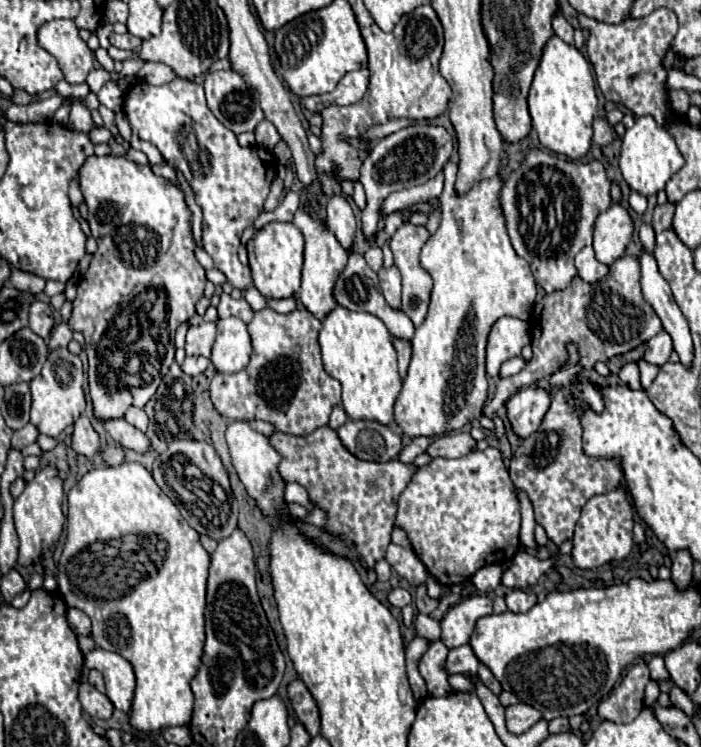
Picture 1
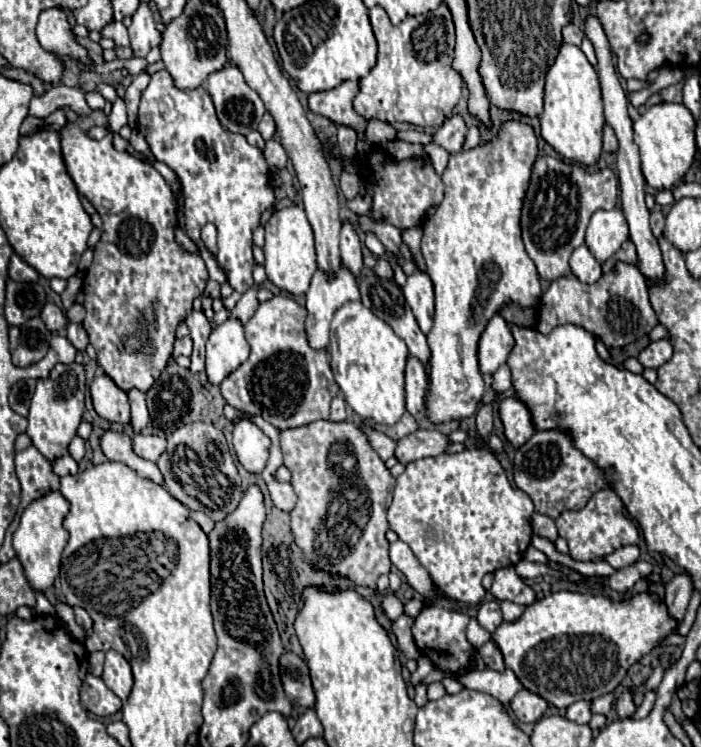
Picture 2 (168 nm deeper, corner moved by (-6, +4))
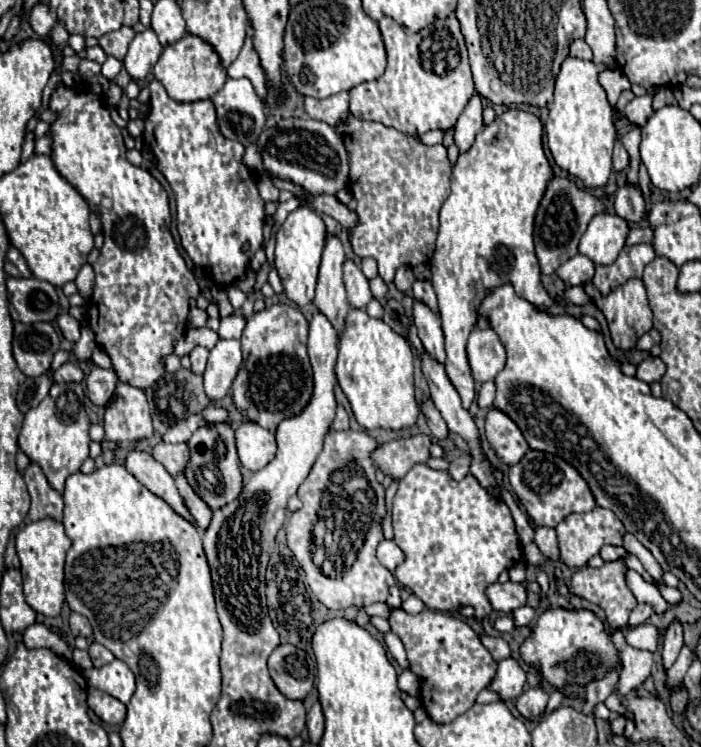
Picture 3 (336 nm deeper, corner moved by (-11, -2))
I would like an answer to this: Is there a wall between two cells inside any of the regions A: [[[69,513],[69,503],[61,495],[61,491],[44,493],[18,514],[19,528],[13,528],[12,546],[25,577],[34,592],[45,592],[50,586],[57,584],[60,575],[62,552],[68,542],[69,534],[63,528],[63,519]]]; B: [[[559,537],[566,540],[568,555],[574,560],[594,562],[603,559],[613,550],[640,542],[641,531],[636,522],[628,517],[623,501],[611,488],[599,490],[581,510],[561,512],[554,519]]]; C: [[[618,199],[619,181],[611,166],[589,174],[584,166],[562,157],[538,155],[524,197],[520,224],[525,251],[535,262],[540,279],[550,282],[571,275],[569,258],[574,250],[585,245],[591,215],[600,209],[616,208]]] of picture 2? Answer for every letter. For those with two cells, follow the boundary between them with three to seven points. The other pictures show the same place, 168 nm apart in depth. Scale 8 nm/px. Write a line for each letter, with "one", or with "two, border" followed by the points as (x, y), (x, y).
A: one
B: one
C: one

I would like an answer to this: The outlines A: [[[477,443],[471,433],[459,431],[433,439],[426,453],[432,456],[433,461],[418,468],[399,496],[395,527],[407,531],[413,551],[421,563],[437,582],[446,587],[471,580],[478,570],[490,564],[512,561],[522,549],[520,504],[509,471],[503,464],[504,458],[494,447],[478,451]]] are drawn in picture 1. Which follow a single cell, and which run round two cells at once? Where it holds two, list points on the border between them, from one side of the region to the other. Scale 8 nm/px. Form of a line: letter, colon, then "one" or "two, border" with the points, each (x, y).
A: two, border (477, 450), (459, 457), (438, 456), (433, 459)

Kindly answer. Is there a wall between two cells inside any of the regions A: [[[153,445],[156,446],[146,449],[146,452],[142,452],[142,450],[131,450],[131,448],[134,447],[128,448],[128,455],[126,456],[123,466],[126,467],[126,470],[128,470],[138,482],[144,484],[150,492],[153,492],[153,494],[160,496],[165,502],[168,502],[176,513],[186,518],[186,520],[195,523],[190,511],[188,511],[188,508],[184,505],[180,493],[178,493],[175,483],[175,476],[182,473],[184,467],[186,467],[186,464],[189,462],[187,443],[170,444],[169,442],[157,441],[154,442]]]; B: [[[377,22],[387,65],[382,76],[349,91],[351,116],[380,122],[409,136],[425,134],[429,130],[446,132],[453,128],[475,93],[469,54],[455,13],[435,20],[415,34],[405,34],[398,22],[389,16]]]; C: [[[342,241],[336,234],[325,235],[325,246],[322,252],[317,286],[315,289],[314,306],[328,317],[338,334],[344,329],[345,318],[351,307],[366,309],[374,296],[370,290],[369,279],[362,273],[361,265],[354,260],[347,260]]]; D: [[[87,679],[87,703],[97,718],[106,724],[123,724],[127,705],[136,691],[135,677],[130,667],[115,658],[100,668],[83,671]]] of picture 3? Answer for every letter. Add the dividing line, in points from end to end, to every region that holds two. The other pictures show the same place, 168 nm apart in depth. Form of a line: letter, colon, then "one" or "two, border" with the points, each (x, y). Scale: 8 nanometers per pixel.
A: two, border (149, 449), (151, 455), (174, 477)
B: one
C: two, border (346, 260), (342, 265), (342, 277), (346, 297), (351, 306)
D: two, border (89, 687), (94, 686), (107, 691), (126, 705)

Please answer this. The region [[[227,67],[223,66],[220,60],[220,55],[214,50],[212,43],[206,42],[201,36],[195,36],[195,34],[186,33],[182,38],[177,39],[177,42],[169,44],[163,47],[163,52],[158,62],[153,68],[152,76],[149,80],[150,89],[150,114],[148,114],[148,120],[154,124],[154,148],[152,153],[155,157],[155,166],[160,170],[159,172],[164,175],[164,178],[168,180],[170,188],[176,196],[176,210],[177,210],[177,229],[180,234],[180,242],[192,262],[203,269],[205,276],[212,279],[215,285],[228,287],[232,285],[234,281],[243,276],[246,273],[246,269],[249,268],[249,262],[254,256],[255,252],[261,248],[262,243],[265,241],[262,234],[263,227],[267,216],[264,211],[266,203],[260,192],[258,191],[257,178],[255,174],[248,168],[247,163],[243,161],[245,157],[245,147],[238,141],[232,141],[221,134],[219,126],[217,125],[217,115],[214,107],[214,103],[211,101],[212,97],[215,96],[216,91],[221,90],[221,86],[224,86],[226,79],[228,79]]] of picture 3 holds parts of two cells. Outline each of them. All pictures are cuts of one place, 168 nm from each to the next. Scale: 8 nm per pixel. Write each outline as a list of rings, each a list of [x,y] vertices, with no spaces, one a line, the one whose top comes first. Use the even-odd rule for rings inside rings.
[[[189,33],[177,39],[177,42],[163,47],[151,76],[164,86],[172,100],[184,103],[212,99],[216,91],[224,86],[228,77],[227,67],[223,66],[220,55],[214,50],[212,43],[206,42],[201,36]]]
[[[153,78],[149,80],[149,89],[150,89],[150,114],[148,114],[148,120],[154,124],[154,140],[156,140],[156,144],[154,144],[154,148],[152,148],[152,153],[155,157],[155,166],[160,170],[159,172],[164,175],[164,178],[168,180],[168,184],[170,188],[174,192],[176,196],[176,210],[177,210],[177,229],[178,234],[180,234],[180,242],[182,242],[182,246],[184,250],[187,252],[188,256],[191,258],[192,262],[203,269],[205,272],[205,276],[212,279],[215,285],[228,287],[232,285],[234,281],[243,276],[246,273],[246,269],[249,268],[249,262],[254,256],[255,252],[261,248],[262,243],[265,241],[264,236],[262,234],[263,227],[267,216],[264,211],[264,206],[266,203],[262,196],[260,196],[260,192],[258,191],[257,178],[255,178],[255,174],[248,168],[247,163],[243,161],[245,157],[245,147],[243,144],[240,144],[238,141],[232,141],[223,136],[221,134],[219,126],[217,125],[217,115],[214,107],[214,103],[211,99],[206,100],[196,100],[196,102],[176,102],[176,100],[172,100],[170,96],[168,96],[168,92],[164,89],[162,84]]]

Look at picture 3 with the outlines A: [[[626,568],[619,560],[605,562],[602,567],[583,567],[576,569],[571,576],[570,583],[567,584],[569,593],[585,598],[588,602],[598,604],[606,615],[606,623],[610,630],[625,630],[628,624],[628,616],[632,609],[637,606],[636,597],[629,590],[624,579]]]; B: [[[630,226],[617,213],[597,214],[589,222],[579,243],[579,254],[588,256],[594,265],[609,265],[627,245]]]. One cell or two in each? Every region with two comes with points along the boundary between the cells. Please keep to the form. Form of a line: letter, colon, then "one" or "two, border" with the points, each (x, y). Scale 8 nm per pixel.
A: one
B: one

